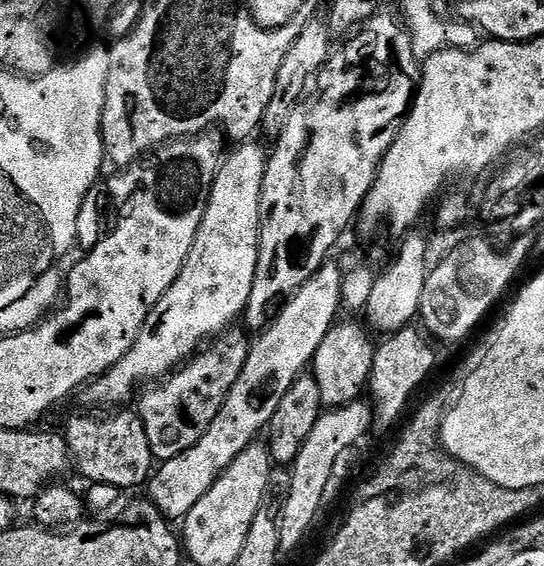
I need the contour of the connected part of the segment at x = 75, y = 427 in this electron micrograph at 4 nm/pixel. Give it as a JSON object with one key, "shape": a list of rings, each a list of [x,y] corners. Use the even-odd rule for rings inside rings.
{"shape":[[[120,410],[104,420],[74,416],[62,428],[73,469],[93,485],[126,490],[131,484],[143,485],[154,468],[144,422],[135,412]],[[153,465],[153,466],[152,466]]]}

